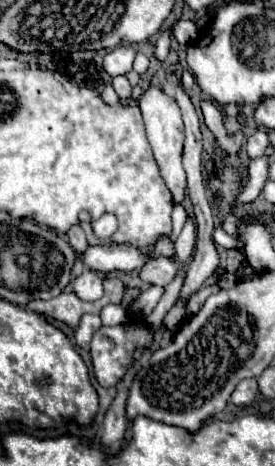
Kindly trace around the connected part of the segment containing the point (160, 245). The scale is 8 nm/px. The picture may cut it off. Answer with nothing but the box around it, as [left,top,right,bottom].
[151,237,173,257]

